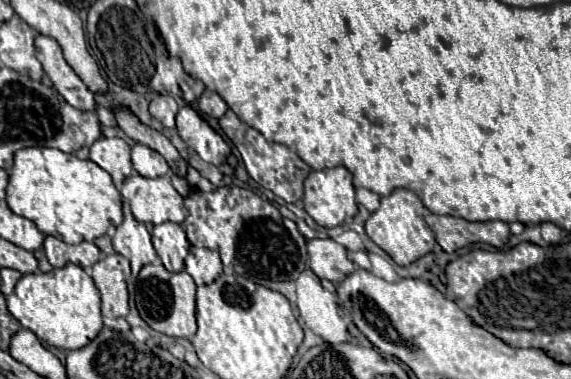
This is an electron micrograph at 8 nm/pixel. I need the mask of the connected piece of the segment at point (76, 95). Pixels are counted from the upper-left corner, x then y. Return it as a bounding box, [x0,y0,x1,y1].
[35,35,95,111]

